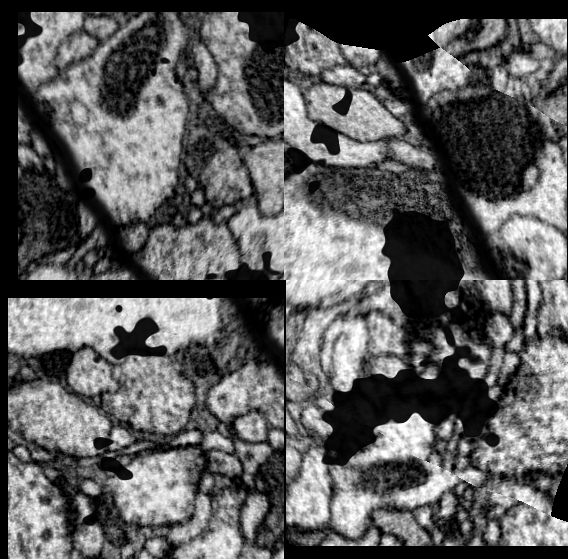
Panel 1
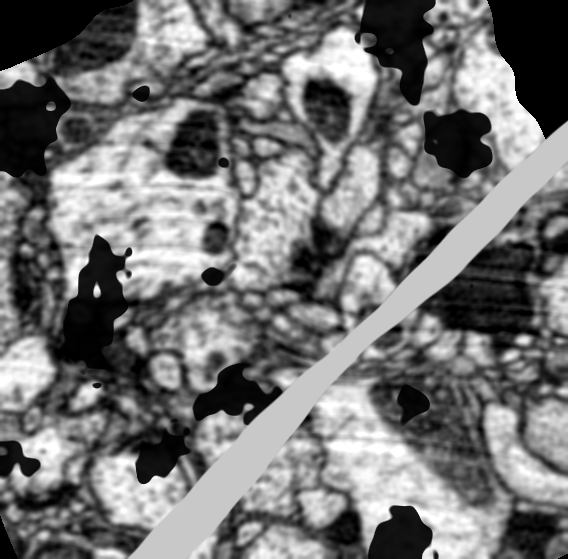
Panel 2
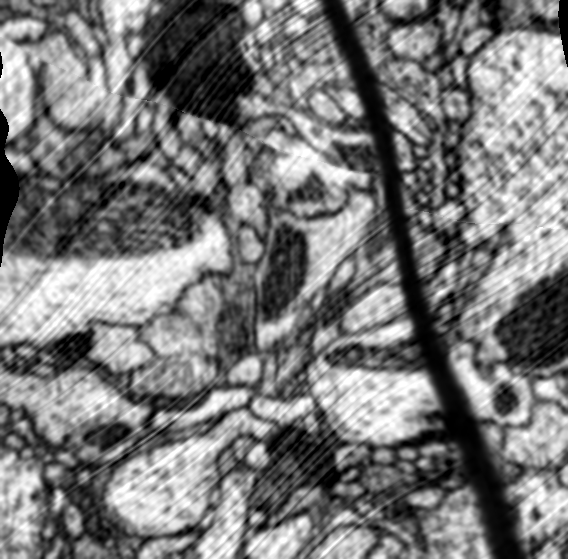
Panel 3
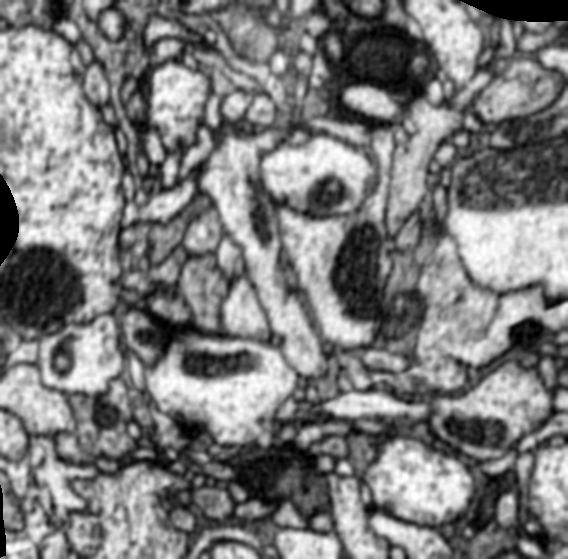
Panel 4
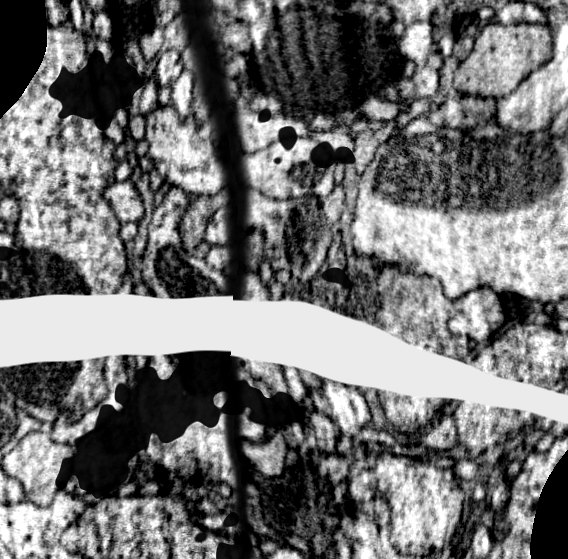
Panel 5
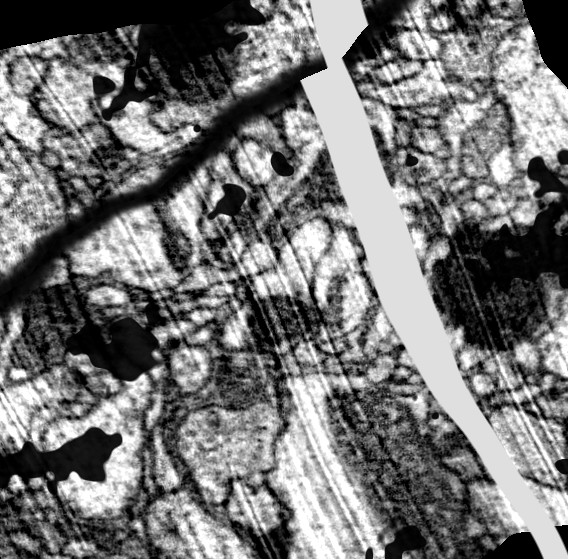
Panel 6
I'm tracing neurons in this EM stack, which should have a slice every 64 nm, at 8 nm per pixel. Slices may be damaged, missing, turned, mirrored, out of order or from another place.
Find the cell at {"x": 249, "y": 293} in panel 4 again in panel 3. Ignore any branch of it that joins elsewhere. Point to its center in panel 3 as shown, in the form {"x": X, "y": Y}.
{"x": 378, "y": 306}

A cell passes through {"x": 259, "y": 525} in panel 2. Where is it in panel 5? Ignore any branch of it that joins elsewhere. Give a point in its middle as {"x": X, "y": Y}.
{"x": 443, "y": 435}

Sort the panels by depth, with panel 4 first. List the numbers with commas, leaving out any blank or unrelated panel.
4, 3, 6, 5, 1, 2

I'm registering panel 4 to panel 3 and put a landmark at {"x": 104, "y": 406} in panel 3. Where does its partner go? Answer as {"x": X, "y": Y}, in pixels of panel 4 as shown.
{"x": 489, "y": 400}

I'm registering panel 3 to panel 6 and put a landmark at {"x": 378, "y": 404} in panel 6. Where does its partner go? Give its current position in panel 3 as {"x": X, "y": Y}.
{"x": 170, "y": 200}

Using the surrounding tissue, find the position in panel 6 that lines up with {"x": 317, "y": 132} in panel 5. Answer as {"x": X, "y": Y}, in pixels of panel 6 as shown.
{"x": 374, "y": 315}

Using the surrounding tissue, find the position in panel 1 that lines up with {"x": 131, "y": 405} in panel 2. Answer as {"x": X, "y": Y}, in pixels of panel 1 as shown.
{"x": 229, "y": 467}

